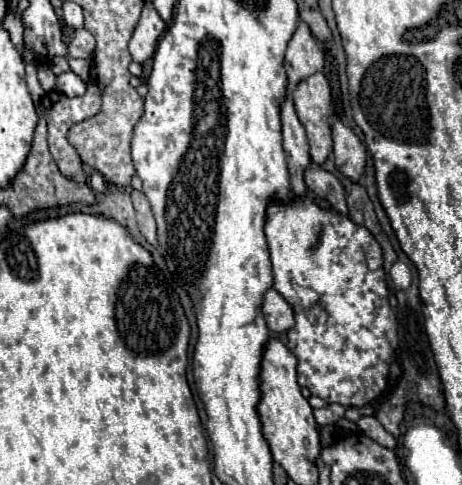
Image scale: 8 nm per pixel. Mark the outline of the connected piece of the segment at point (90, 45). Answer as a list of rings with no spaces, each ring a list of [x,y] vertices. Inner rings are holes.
[[[76,30],[76,36],[72,38],[70,46],[68,46],[68,54],[72,58],[84,58],[84,60],[92,60],[94,54],[94,36],[88,30]]]

